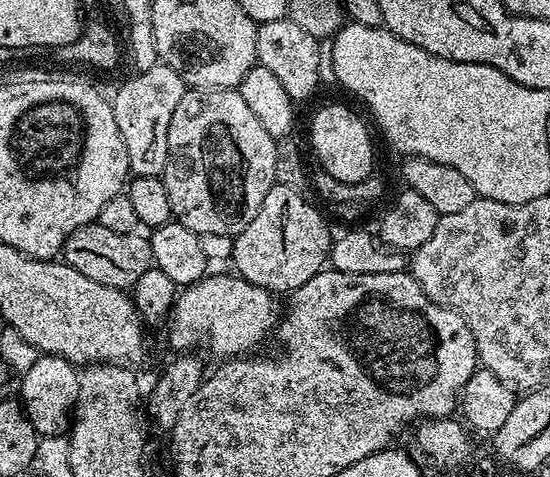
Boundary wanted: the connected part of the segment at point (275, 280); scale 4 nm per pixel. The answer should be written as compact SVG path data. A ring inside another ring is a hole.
M276 183L265 193L257 217L245 225L239 235L234 236L230 262L239 278L272 293L290 293L318 271L324 270L329 259L333 234L327 228L323 215L300 192Z

